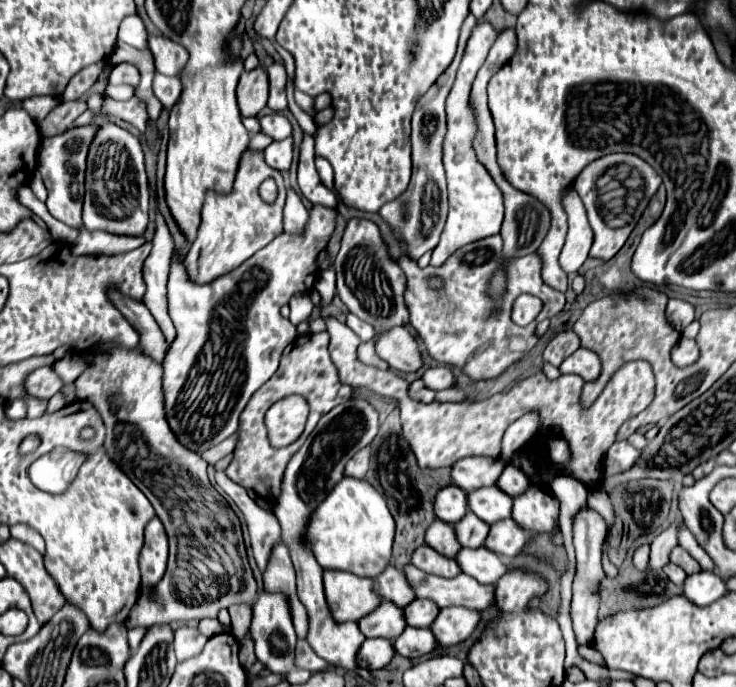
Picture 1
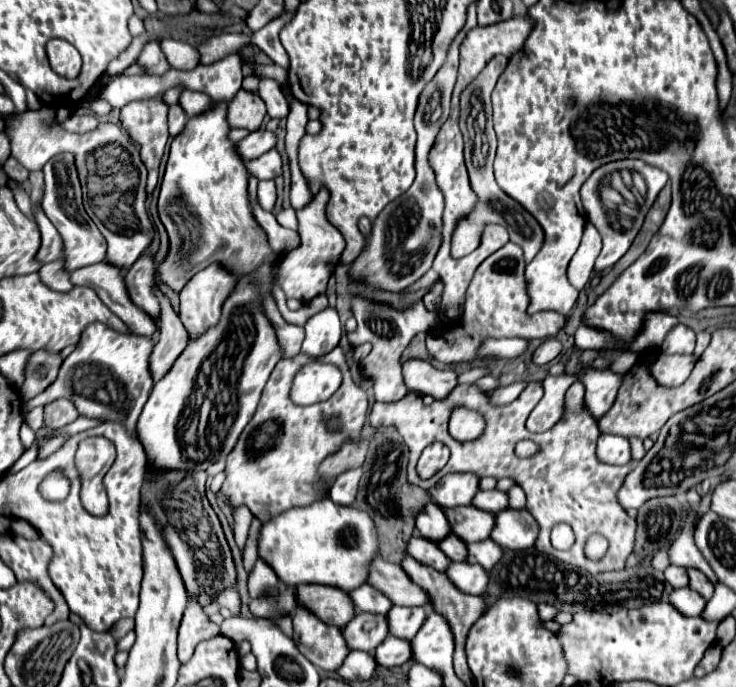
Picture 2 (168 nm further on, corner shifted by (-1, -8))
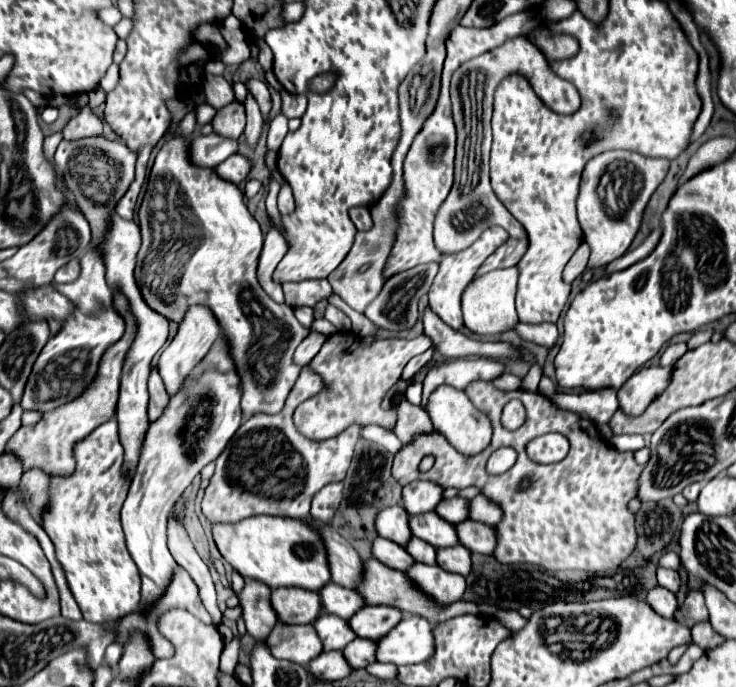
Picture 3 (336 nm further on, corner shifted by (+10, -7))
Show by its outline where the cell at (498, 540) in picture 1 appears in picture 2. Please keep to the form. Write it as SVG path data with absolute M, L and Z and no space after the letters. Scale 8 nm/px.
M491 539L467 545L467 563L477 563L485 571L489 571L499 561L501 555L503 555L503 549L499 549L499 545L495 545L495 541Z

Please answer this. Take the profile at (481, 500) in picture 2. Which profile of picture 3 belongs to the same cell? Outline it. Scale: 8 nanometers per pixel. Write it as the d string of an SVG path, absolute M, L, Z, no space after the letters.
M462 496L442 500L436 508L436 514L440 514L444 520L448 520L452 524L460 524L460 520L468 518L468 500Z

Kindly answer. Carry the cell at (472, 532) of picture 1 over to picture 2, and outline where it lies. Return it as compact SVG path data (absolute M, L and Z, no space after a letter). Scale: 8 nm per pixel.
M451 535L445 537L443 541L439 541L439 549L451 561L465 561L467 559L467 545L463 545L463 541L459 541L459 537L451 537Z

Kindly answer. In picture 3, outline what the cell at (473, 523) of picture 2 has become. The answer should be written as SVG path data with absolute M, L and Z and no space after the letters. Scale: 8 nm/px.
M436 512L410 516L410 530L414 536L430 542L436 548L456 546L460 542L456 536L456 524L448 524L446 520L440 520Z

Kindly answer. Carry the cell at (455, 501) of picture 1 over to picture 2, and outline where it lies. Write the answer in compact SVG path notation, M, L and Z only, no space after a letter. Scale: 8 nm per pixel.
M427 503L415 517L415 529L421 537L429 541L441 541L447 537L447 521L443 521L443 509L439 509L435 503Z

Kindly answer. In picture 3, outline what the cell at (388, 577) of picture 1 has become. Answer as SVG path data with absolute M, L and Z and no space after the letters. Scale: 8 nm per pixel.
M330 582L320 590L320 598L322 598L322 606L326 612L336 614L344 620L350 620L360 608L364 608L364 598L360 598L360 594L356 590L350 588L340 588L338 584Z

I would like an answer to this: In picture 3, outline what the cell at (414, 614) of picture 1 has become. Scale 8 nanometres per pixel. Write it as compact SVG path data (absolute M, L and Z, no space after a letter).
M366 606L352 616L348 624L360 638L378 640L380 636L386 636L402 620L402 616L404 614L392 606Z

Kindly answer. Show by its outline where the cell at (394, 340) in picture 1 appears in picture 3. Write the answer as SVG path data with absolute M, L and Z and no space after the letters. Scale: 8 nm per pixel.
M440 386L436 388L436 392L432 392L432 396L428 398L426 404L426 412L434 424L434 428L444 434L444 438L462 454L472 456L482 452L488 444L490 444L490 436L492 436L492 426L490 420L484 412L480 412L462 390L456 390L452 386Z

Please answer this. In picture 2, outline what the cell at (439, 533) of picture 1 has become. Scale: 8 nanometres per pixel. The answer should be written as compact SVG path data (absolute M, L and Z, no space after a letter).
M413 535L407 541L407 555L413 557L415 561L419 561L421 565L433 567L437 571L445 571L447 565L451 563L451 561L447 561L447 557L443 557L443 553L439 553L437 543L423 541L423 537L419 537L419 535Z

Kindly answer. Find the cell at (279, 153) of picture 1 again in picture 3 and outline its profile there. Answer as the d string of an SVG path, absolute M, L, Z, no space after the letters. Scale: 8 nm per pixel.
M234 154L216 166L218 176L222 176L224 180L230 180L234 184L240 184L242 180L246 180L250 170L252 170L252 162L242 154Z

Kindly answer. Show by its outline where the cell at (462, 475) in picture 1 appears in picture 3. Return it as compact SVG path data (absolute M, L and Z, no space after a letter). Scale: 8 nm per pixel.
M412 482L404 486L402 490L402 506L408 514L420 514L420 512L434 512L436 504L440 500L444 490L438 484L432 482Z

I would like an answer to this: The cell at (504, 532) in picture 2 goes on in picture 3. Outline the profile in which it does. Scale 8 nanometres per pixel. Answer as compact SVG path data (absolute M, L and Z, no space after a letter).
M464 520L456 524L460 544L472 552L492 554L496 548L496 526L476 524L476 520Z

